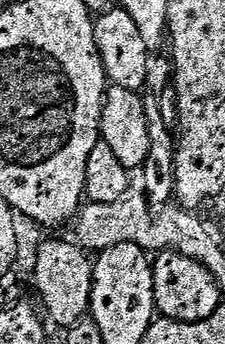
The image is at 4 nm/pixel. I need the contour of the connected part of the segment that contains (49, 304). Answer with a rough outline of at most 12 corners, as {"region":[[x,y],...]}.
{"region":[[75,240],[37,247],[36,289],[67,327],[92,304],[93,258]]}

